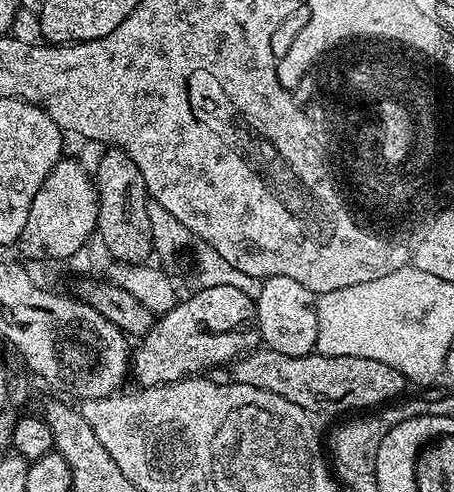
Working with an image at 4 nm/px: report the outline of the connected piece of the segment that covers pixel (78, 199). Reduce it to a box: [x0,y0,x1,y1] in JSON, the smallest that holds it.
[17,159,99,262]

